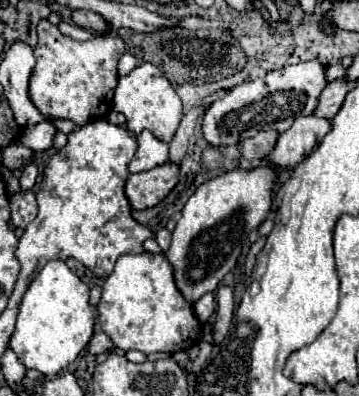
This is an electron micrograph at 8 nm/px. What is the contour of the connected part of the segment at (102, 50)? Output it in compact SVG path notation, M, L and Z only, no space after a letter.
M48 19L38 23L36 65L30 77L30 99L48 119L70 119L76 125L98 121L112 111L112 97L118 81L118 59L126 45L120 37L96 35L90 41L76 41L64 35Z

